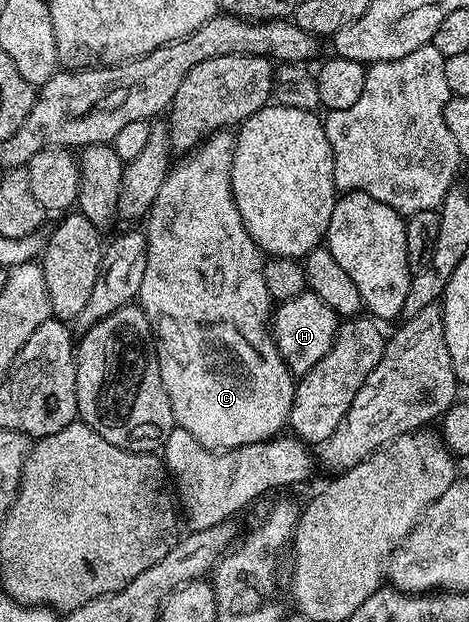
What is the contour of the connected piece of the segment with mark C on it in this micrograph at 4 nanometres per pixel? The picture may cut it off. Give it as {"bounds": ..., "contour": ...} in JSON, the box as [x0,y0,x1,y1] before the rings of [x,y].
{"bounds":[137,129,295,451],"contour":[[[223,129],[203,139],[193,151],[183,154],[182,159],[173,164],[166,172],[166,179],[156,193],[156,201],[152,201],[150,210],[144,219],[146,233],[146,264],[144,265],[144,281],[140,281],[140,293],[137,302],[142,312],[148,317],[150,329],[154,332],[154,342],[158,352],[160,365],[160,381],[164,381],[164,389],[168,393],[168,401],[172,405],[174,422],[179,427],[188,429],[200,445],[212,451],[231,451],[234,447],[243,447],[259,443],[265,439],[273,439],[283,434],[284,428],[290,422],[290,410],[294,400],[295,376],[291,375],[287,365],[274,344],[272,334],[272,300],[268,293],[268,285],[264,285],[264,252],[258,248],[256,241],[244,229],[240,209],[236,209],[236,201],[232,197],[230,170],[234,156],[235,136],[229,130]]]}

